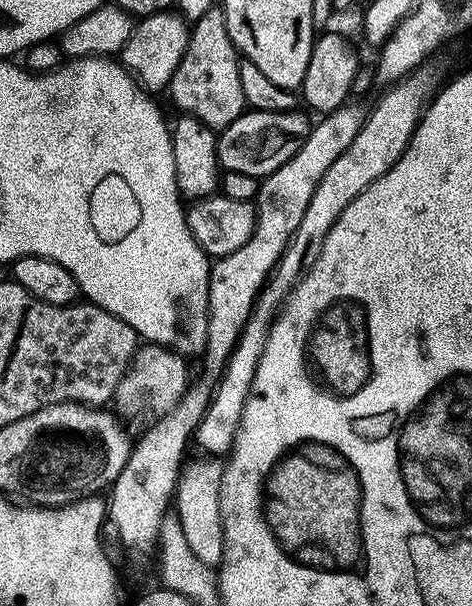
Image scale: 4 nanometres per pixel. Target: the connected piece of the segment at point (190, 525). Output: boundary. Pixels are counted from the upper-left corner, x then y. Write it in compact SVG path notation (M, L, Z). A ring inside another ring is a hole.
M213 455L198 456L198 461L190 460L181 470L181 477L177 480L175 506L182 519L184 538L187 539L191 552L200 562L210 567L220 566L223 555L223 523L221 522L221 480L225 474L222 462Z

